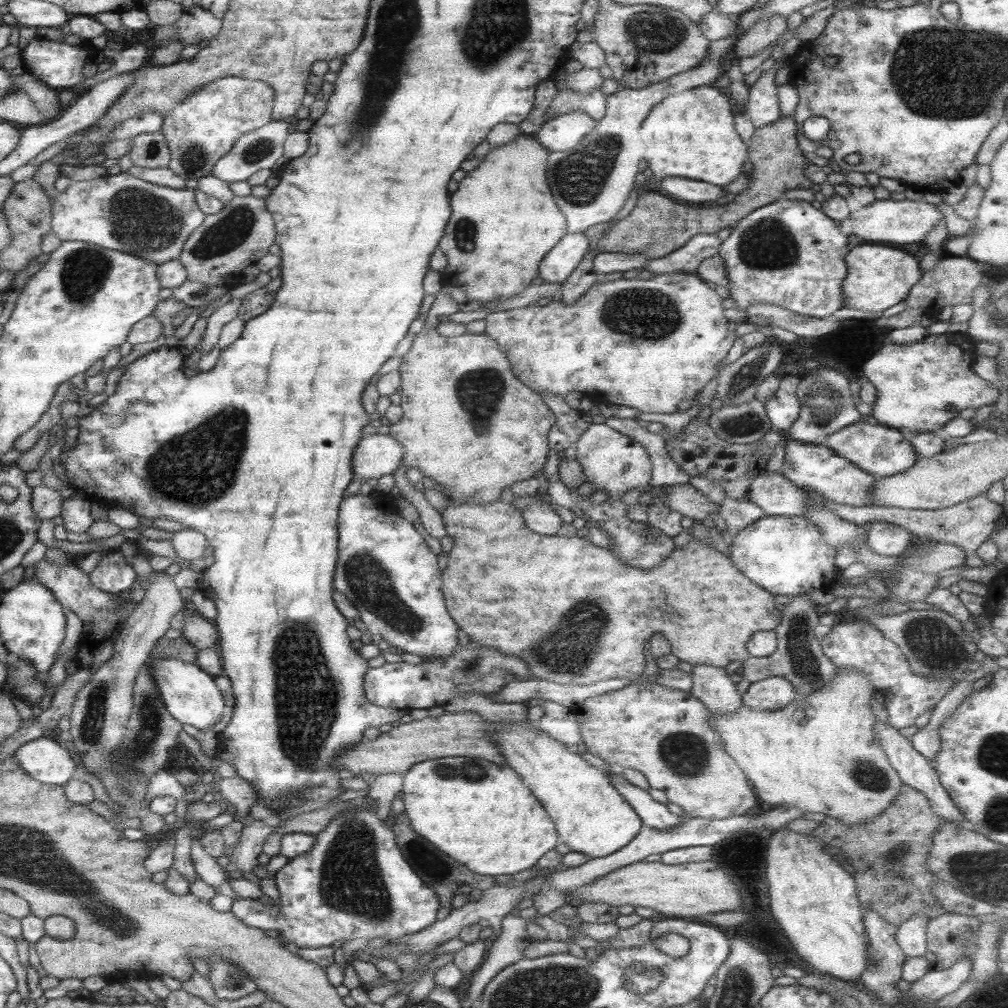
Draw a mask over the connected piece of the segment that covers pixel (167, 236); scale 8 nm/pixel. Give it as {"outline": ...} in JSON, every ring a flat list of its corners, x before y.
{"outline":[[106,174,90,180,71,181,65,191,55,192,50,204,50,232,61,241,79,241,107,250,125,252,131,256,144,258,154,265,176,259,181,252,183,241,204,219,197,208,194,189,177,190,173,187,157,186,150,182,133,178,129,174]]}

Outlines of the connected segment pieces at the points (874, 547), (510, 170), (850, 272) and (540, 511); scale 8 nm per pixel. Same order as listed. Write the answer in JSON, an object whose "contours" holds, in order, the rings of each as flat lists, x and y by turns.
{"contours":[[[871,522,867,530,866,545,879,556,905,554,912,541,913,537,905,530,887,522]],[[519,134,500,147,491,146,480,163,459,180,457,189,449,196,451,212,438,240,438,248,446,260,439,272,442,286,459,288,465,292,467,301,490,304,507,300,531,284,543,256,566,233,563,213,557,208,547,186,547,155,548,150,533,135]],[[855,246,853,250,849,249,844,260,847,270,840,286,844,298,843,307,863,312,882,312,901,302,922,273,913,256,887,246]],[[537,499,520,510,524,526,534,533,553,536,562,526,559,514,547,501]]]}

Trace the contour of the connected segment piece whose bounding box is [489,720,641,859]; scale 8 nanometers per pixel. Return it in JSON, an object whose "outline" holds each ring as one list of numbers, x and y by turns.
{"outline":[[497,721,497,723,491,724,491,729,489,729,490,739,496,742,497,748,503,755,505,765,513,770,514,773,519,775,519,778,525,782,525,786,531,788,531,794,535,796,537,800,541,803,541,806,545,809,545,812,549,815,549,818,554,824,554,829,556,830,557,838,556,841,561,844,565,844,569,850,576,852,577,854,584,854,587,858,599,858,607,854,611,854,615,850,619,850,622,846,625,846,637,833,641,827,641,822,639,817,628,802,620,795,616,788,609,782,607,775,603,771,599,771,595,767,587,764,581,757,579,757,577,750,569,749,564,744,561,744,558,740,553,740,549,738,545,733,539,730,538,722,527,721,527,724,521,723,521,721]]}

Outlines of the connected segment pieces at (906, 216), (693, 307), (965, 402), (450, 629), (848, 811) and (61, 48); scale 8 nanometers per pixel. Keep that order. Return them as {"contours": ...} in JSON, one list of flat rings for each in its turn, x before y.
{"contours":[[[892,199,876,200,867,206,850,212,841,222,840,228,851,238,861,238,869,242,891,242,891,244,922,243,925,235,943,219,938,205,923,200,908,199,894,201]],[[669,273,651,275,650,278,643,279,615,279,600,285,592,284,573,304,563,304,562,302,549,301,544,306,537,304,523,306,521,308,509,309,505,311,495,311,487,314,484,318,485,328,482,332,490,336,505,353,508,358,513,376,521,384,528,386,534,391,545,391,557,396,565,396,567,393,576,392,582,396,595,394,603,396,610,404,617,406,627,406,637,412,657,412,657,414,675,413,675,406,681,400,693,400,696,392,701,390,709,380,718,373,717,366,731,348,736,336,734,332,727,331,728,320,723,317,724,308,721,307,723,297,717,295,714,290,707,286,704,280,691,273]],[[927,334,919,342,906,345,887,344,873,352,861,369,876,390,871,416,877,425,890,429,903,428,911,434,931,432,956,417,960,410,995,402,1000,390,981,379,971,366,971,358,965,358,965,352,949,343,945,334]],[[380,492,371,493,367,496,360,494,345,497,337,510,337,562,333,575,333,589,336,592,343,594,353,605,353,608,358,612,358,618,361,624,368,630,368,636,371,634,379,634,389,646,396,646,403,650,405,654,415,654,423,660,439,658,447,656,450,650,457,645,457,630,458,626,455,621,449,616,445,603,440,592,440,571,442,561,427,547,425,541,417,530,413,529,411,523,403,520,395,512,395,502,393,501,394,494,383,494]],[[836,668,834,678,828,682,823,688,814,690,807,696,796,697,789,704,777,710,751,710,746,706,741,705,735,712,731,714,710,714,712,720,710,725,716,730,721,745,724,746,725,752,733,758,735,764,741,768,743,774,746,776,750,787,755,793,757,802,765,807,790,806,791,808,798,808,802,812,821,812,827,818,834,818,841,824,852,826,852,824,861,824,864,820,871,820,884,810,893,802,893,799,899,794,902,782,898,779,897,773,891,768,887,762,886,756,877,748,875,741,873,741,873,733,871,732,872,724,875,718,869,708,870,692,873,690,869,681,856,670,849,670,848,668]],[[37,36,29,40,25,48,18,53,23,68,39,82,57,90,57,92,69,89,71,86,79,85,82,82,81,66,89,60,89,56,93,58,93,54,96,54,96,50,85,50,83,45,69,46,69,44,45,40]]]}

